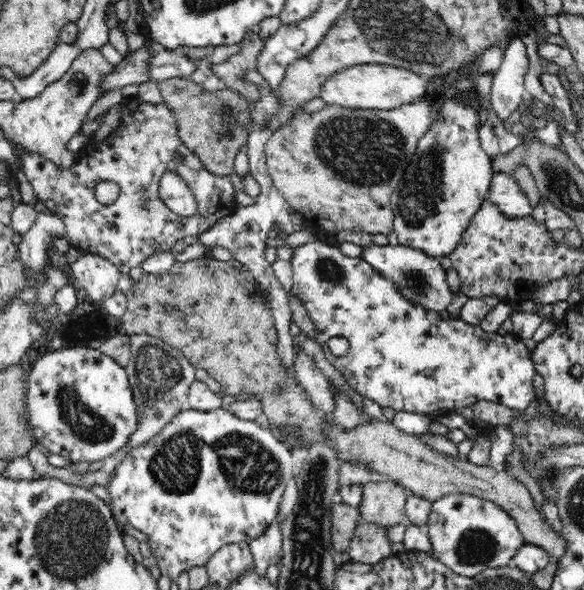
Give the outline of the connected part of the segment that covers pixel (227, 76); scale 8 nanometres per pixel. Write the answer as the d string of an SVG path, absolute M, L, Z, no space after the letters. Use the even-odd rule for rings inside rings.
M256 29L249 32L244 39L244 44L239 54L230 56L222 64L214 63L210 70L221 78L227 88L242 94L253 103L259 98L258 85L241 80L241 74L247 70L255 70L255 58L259 54L259 48L263 46L264 40L256 34Z

